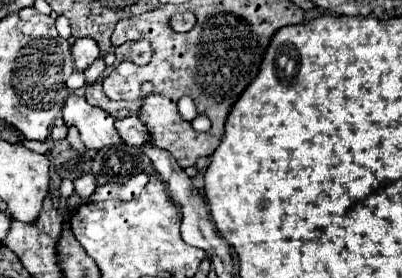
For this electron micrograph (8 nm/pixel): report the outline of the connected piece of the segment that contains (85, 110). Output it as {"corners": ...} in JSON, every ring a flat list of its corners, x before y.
{"corners":[[68,96,62,108,62,118,66,126,78,128,86,148,100,150,108,144,120,142,114,118,110,118,104,110,90,106,84,96]]}

